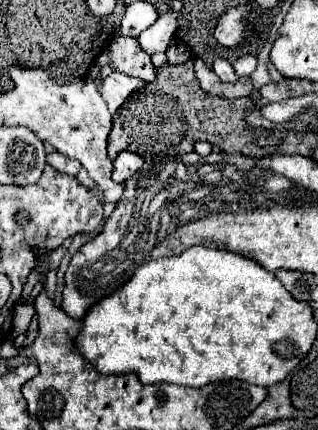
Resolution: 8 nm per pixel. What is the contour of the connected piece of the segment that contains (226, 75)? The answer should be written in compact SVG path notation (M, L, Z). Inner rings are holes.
M215 58L215 60L213 60L213 72L215 72L223 82L237 82L237 80L239 80L239 76L237 76L235 70L233 70L233 66L231 66L227 60L223 60L223 58Z

